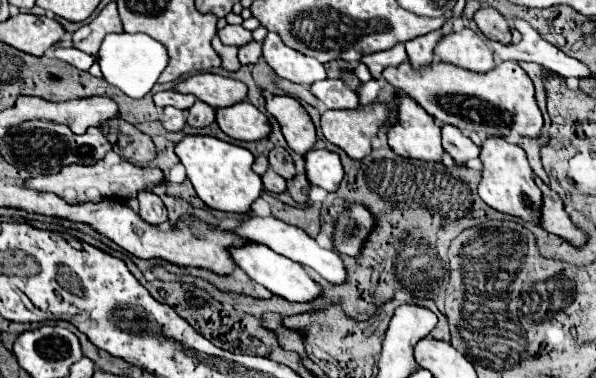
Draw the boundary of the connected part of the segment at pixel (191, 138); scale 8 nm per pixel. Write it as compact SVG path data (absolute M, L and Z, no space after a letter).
M188 134L176 144L176 156L186 166L188 180L192 182L196 194L216 210L244 214L250 210L252 202L262 192L262 178L252 170L254 156L236 144L218 140L204 134Z

